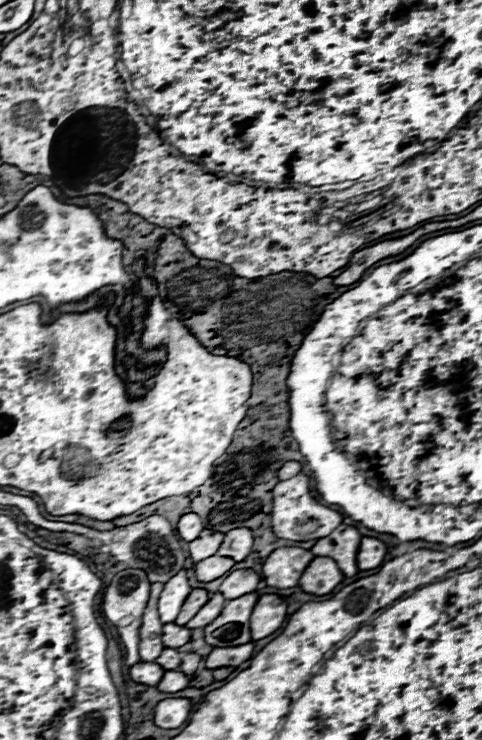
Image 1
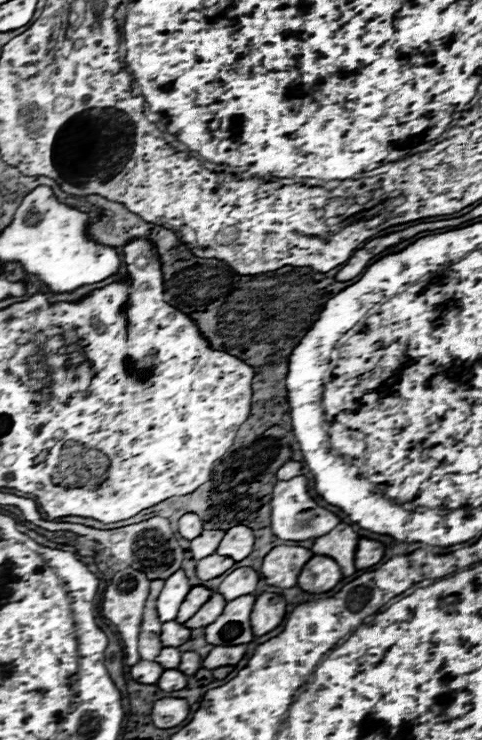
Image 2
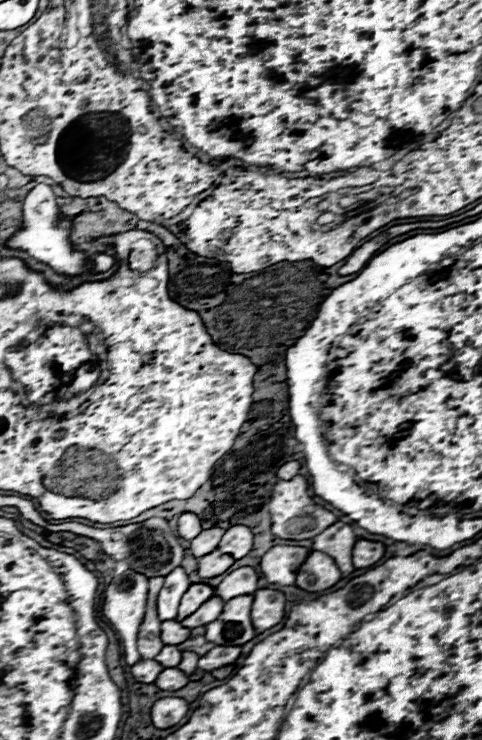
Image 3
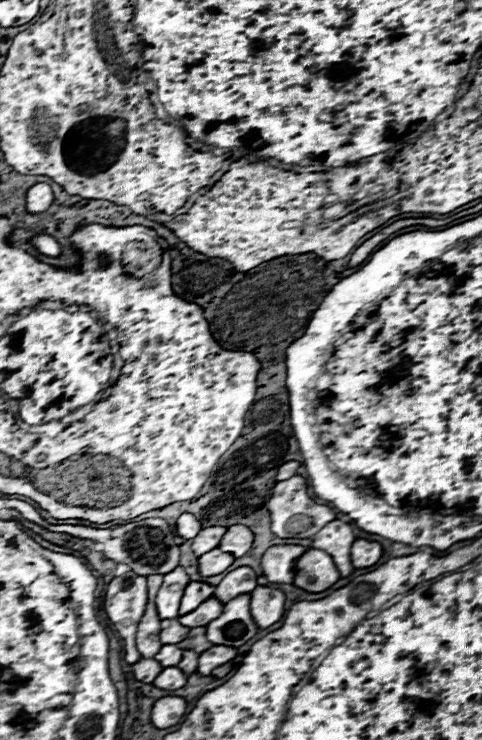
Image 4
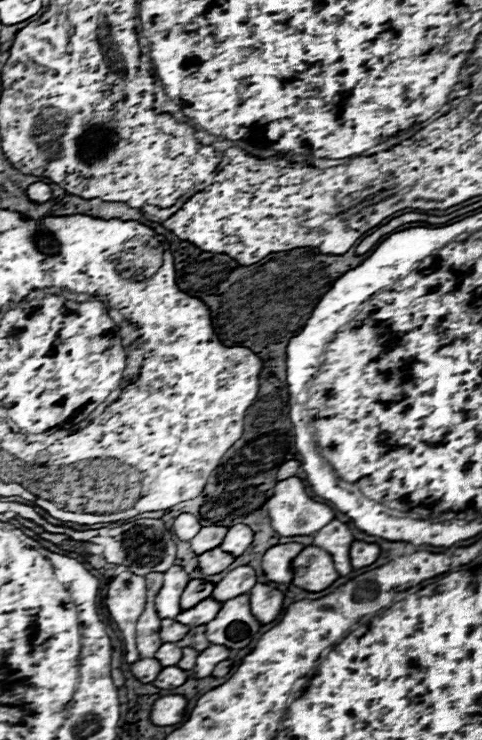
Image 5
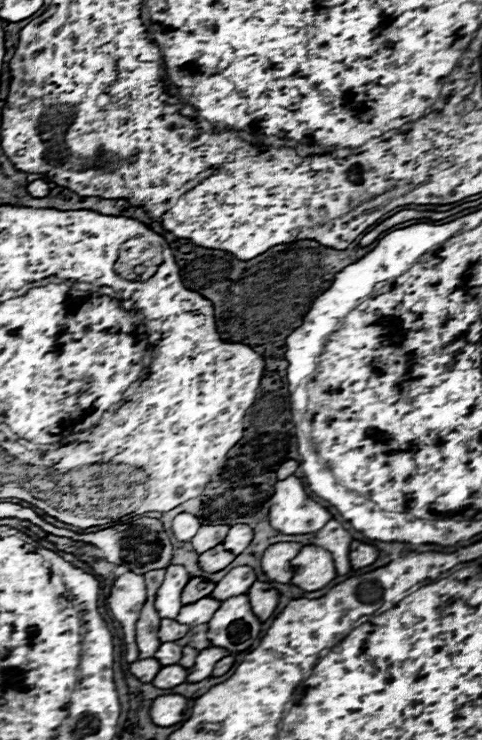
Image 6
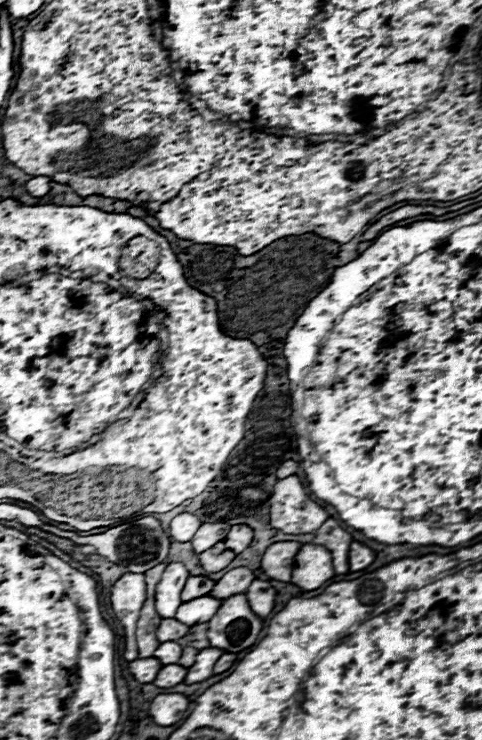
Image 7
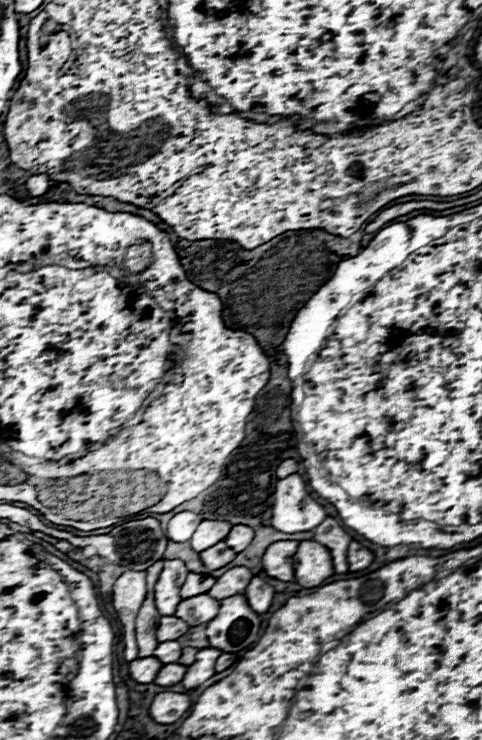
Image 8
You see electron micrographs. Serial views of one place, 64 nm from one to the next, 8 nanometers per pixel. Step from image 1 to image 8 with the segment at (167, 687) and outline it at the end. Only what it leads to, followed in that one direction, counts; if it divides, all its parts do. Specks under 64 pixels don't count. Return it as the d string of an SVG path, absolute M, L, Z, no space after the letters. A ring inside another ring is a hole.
M164 664L162 670L158 672L154 684L158 684L158 686L174 686L184 678L186 670L188 668L182 666L182 664Z

